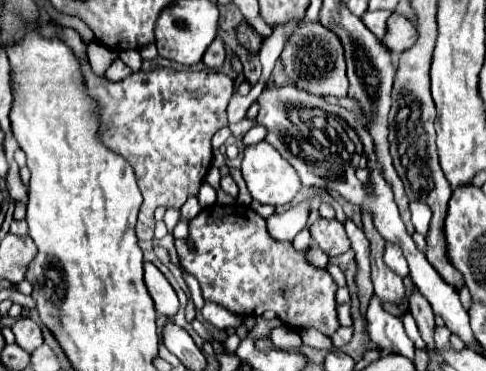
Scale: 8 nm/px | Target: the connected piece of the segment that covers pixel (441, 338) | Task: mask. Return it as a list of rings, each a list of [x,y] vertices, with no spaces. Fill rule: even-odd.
[[[437,327],[435,329],[435,345],[437,345],[437,349],[447,349],[447,351],[451,349],[449,335],[451,335],[451,331],[447,327]]]

